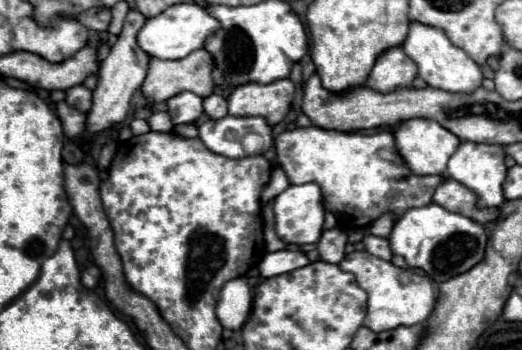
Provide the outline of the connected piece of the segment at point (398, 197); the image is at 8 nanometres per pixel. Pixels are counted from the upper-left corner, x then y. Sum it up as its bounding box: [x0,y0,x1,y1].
[274,125,446,229]

